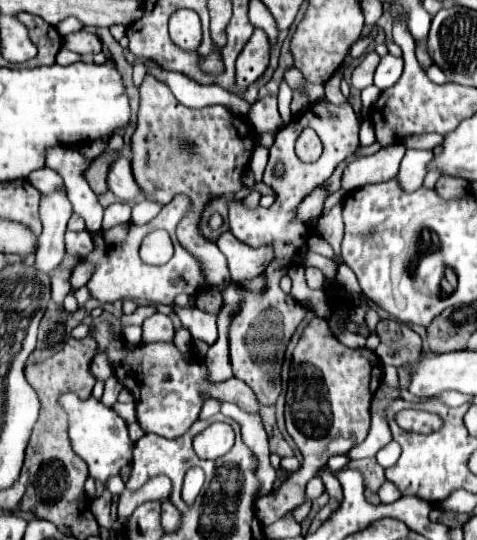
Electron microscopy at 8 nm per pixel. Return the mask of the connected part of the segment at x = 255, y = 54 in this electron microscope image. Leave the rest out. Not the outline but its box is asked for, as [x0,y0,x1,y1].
[229,29,269,95]

